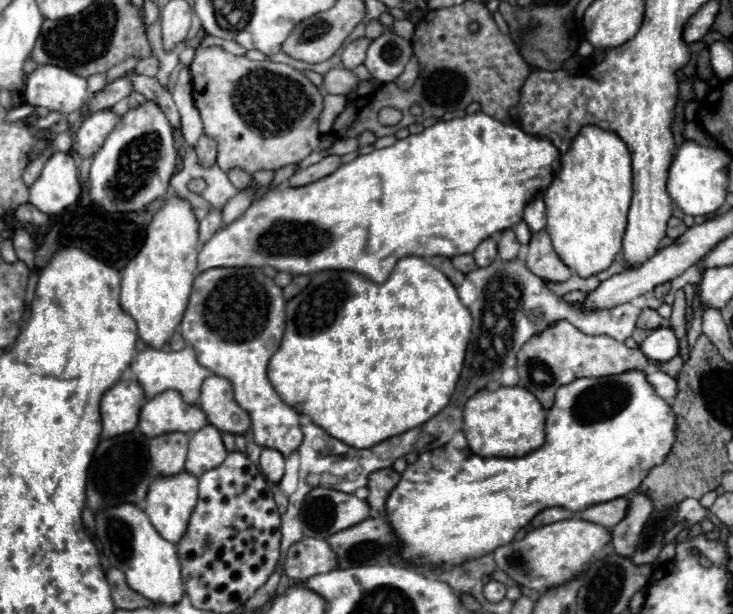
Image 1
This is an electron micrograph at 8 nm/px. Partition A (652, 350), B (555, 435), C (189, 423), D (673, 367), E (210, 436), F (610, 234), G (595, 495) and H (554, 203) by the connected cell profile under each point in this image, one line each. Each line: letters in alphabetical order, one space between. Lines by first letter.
A
B G
C
D
E
F H

